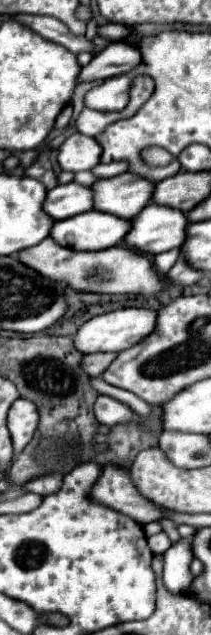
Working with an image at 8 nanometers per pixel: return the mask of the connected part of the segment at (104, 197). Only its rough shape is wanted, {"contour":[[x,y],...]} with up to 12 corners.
{"contour":[[132,173],[98,179],[94,211],[132,219],[154,183]]}

